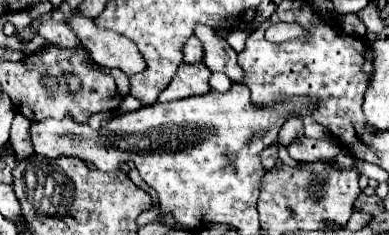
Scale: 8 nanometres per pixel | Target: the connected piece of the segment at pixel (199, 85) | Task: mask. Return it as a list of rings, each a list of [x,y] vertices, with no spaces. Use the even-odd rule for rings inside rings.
[[[182,63],[176,75],[172,77],[170,85],[158,97],[158,101],[164,103],[174,99],[184,99],[190,95],[204,95],[210,91],[208,79],[210,79],[210,71],[204,63],[192,63],[192,65]]]

